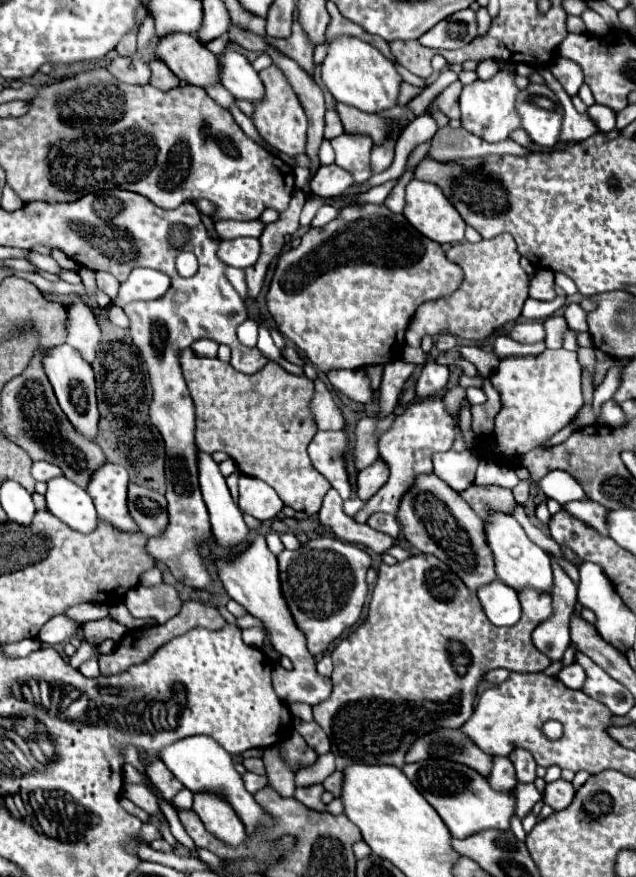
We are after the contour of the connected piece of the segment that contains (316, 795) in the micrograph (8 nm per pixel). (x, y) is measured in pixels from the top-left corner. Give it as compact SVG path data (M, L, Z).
M311 785L311 787L303 787L303 789L295 789L295 799L301 801L303 805L307 805L309 809L315 811L325 811L325 805L321 803L321 793L323 793L323 785Z

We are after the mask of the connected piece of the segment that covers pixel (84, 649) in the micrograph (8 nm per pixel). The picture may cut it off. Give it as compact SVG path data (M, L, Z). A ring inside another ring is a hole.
M83 639L83 641L81 641L81 647L77 649L77 653L69 659L69 665L71 665L73 669L78 669L83 661L87 661L87 659L89 659L91 655L95 655L95 653L97 653L97 647L91 645L91 643L87 643L87 641Z

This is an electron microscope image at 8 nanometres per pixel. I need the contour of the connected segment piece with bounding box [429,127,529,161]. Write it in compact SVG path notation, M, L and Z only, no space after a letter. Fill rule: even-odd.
M443 127L435 133L431 139L429 155L437 161L451 161L459 157L483 157L483 155L527 155L529 149L517 145L515 141L507 139L501 143L487 143L473 133L467 133L467 129L453 129Z

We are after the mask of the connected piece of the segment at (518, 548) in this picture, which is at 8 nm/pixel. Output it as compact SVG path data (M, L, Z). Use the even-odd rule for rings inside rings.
M491 513L491 517L487 517L487 521L485 521L485 541L493 553L495 573L503 583L507 583L513 589L531 585L545 593L551 591L553 573L551 573L549 555L525 535L523 527L515 521L515 517L505 515L505 513Z

